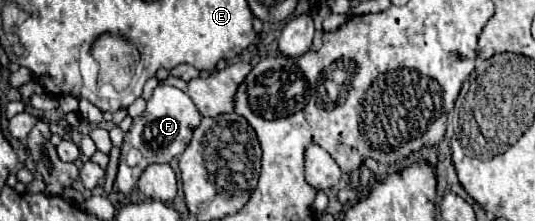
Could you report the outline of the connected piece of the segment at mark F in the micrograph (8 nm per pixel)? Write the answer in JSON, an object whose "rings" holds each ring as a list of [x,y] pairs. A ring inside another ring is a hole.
{"rings":[[[157,86],[153,90],[151,100],[147,102],[145,112],[139,118],[133,118],[133,126],[125,132],[121,144],[121,158],[119,158],[119,172],[115,178],[115,188],[119,194],[131,194],[137,186],[139,176],[143,170],[157,162],[171,162],[179,156],[187,144],[191,142],[193,130],[199,126],[201,114],[193,100],[179,88],[173,86]]]}

